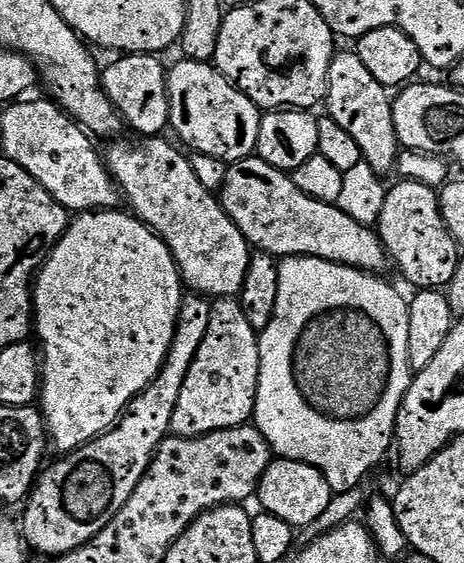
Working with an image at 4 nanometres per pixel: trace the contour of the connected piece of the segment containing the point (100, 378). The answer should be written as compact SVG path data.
M97 210L79 213L69 223L63 238L56 242L56 247L48 255L44 267L40 269L34 281L34 336L40 339L39 347L42 349L42 379L38 407L44 418L51 447L56 447L57 453L60 454L75 452L83 444L97 440L103 432L110 431L128 409L129 402L155 382L170 354L170 344L174 342L174 330L178 326L178 310L182 310L182 302L186 295L184 280L180 277L174 254L170 254L166 242L162 242L160 235L137 220L135 215L120 211Z

